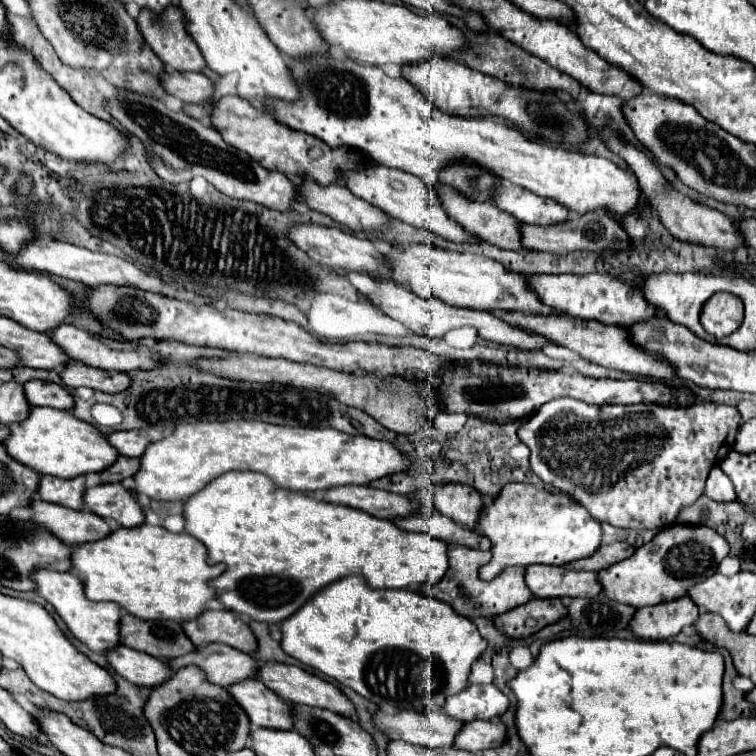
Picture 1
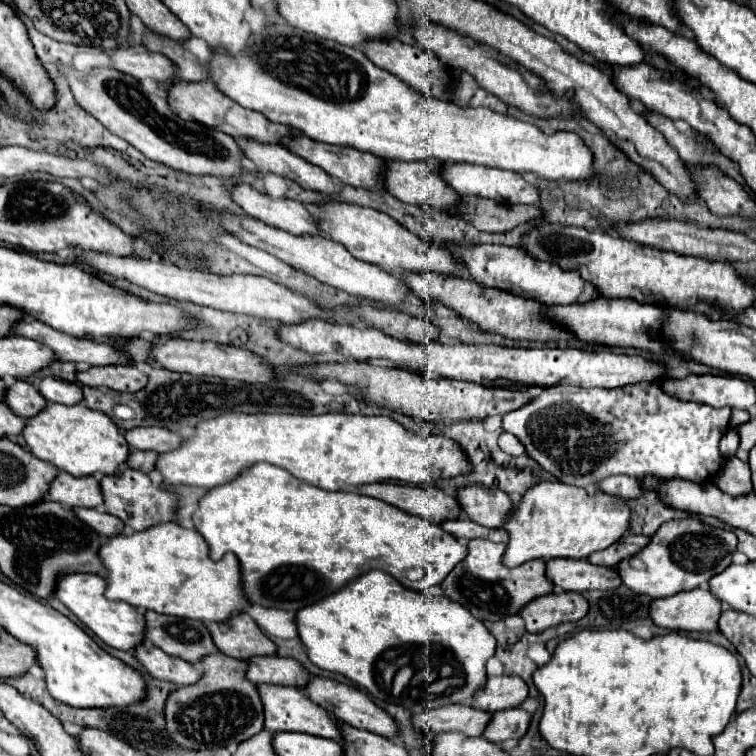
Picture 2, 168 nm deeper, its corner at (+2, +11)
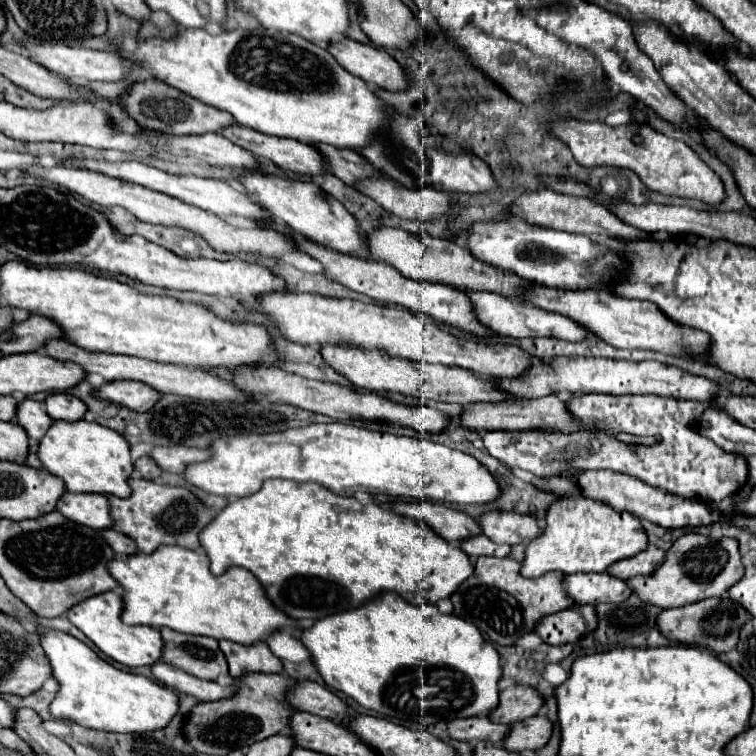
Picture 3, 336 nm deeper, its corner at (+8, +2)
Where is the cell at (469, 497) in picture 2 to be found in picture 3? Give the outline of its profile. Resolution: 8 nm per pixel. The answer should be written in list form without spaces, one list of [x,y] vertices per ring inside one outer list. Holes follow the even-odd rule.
[[[490,511],[480,515],[480,529],[482,533],[492,539],[494,543],[526,545],[540,533],[536,519],[532,515],[508,513],[508,511]]]

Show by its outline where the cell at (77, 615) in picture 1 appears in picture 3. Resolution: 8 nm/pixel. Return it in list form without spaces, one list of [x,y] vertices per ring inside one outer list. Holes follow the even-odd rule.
[[[112,589],[100,595],[92,595],[82,599],[80,603],[72,605],[66,611],[66,617],[110,659],[126,665],[126,667],[140,667],[140,665],[154,665],[160,661],[162,639],[160,631],[142,625],[124,625],[120,619],[122,613],[122,589]]]

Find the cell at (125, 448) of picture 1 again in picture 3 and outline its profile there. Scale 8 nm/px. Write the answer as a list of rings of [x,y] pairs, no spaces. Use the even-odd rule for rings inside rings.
[[[170,445],[170,447],[154,447],[148,457],[152,457],[162,471],[168,473],[184,473],[186,465],[196,461],[206,461],[210,457],[208,451],[186,447],[186,445]]]

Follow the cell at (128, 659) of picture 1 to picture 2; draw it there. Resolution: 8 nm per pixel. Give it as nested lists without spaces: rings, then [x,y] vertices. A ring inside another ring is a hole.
[[[152,644],[138,646],[136,658],[146,666],[146,670],[154,678],[168,680],[176,686],[190,686],[202,678],[202,670],[198,666],[188,664],[186,660],[180,660],[176,656],[168,656],[166,652],[162,652]]]

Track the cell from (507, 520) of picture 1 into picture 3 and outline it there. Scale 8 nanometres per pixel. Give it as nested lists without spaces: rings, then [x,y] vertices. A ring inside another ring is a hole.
[[[560,497],[546,511],[546,527],[524,549],[522,577],[540,577],[546,571],[578,573],[606,571],[608,565],[646,549],[646,531],[640,519],[590,497]]]

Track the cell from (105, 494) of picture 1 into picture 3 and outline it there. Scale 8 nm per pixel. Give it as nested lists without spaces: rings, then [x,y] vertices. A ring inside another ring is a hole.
[[[132,477],[128,479],[128,485],[132,489],[130,497],[120,499],[108,495],[114,529],[134,539],[142,553],[152,553],[158,545],[180,545],[186,549],[200,549],[198,533],[212,519],[212,515],[188,489],[160,485],[154,481],[132,479]]]

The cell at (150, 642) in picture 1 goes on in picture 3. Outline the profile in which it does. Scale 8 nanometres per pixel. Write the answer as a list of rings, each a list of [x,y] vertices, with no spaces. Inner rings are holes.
[[[172,629],[162,633],[162,661],[206,681],[228,681],[228,665],[216,639],[184,635]]]

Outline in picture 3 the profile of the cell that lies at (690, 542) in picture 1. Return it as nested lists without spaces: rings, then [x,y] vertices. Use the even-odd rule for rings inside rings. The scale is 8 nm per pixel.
[[[688,531],[674,541],[674,545],[666,551],[666,561],[662,561],[654,573],[632,577],[628,585],[632,587],[632,593],[648,605],[670,609],[704,597],[722,597],[742,575],[744,565],[740,561],[736,539],[712,539],[698,531]]]

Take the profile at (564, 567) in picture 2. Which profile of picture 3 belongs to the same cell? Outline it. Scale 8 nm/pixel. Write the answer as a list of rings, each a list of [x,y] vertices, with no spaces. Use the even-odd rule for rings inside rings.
[[[570,573],[564,575],[564,589],[576,603],[620,603],[632,591],[626,581],[610,577],[608,573]]]

